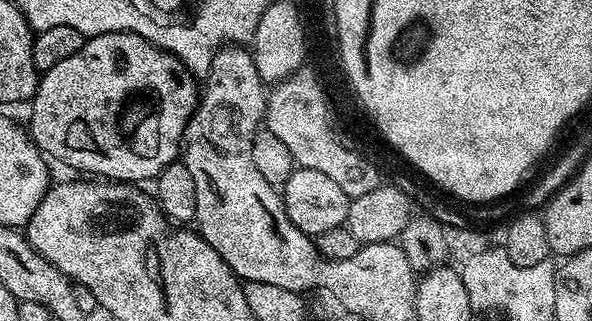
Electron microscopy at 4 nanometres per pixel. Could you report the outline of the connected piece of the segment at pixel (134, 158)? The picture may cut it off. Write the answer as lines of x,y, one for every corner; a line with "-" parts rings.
129,31
93,35
74,57
66,57
66,61
39,76
30,106
32,141
49,160
57,159
76,171
85,171
88,177
144,185
147,179
155,180
166,165
177,162
182,140
197,111
198,79
177,55
155,47
141,35

